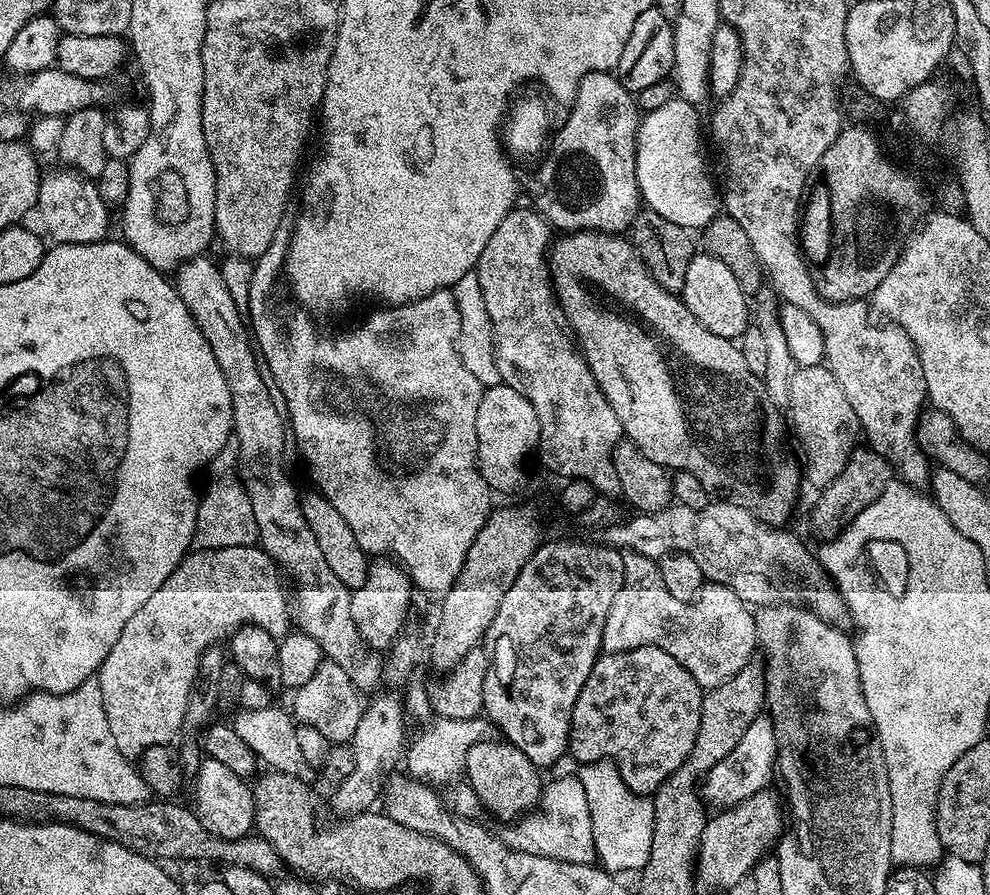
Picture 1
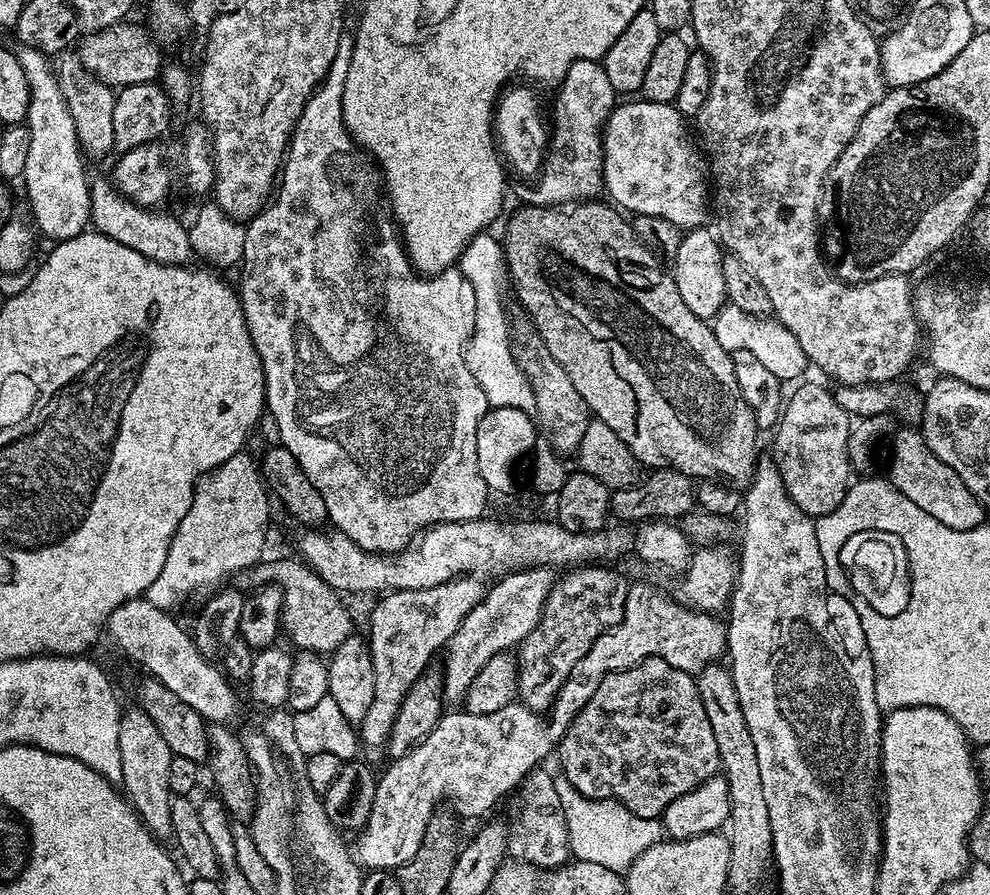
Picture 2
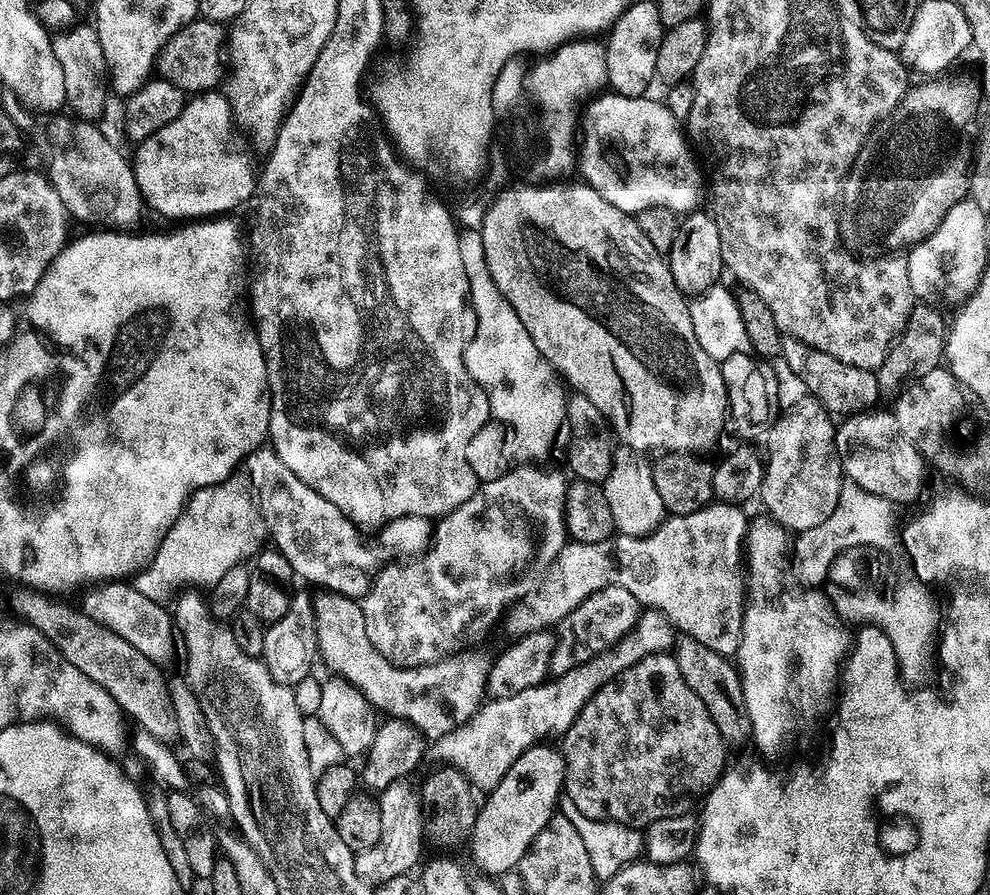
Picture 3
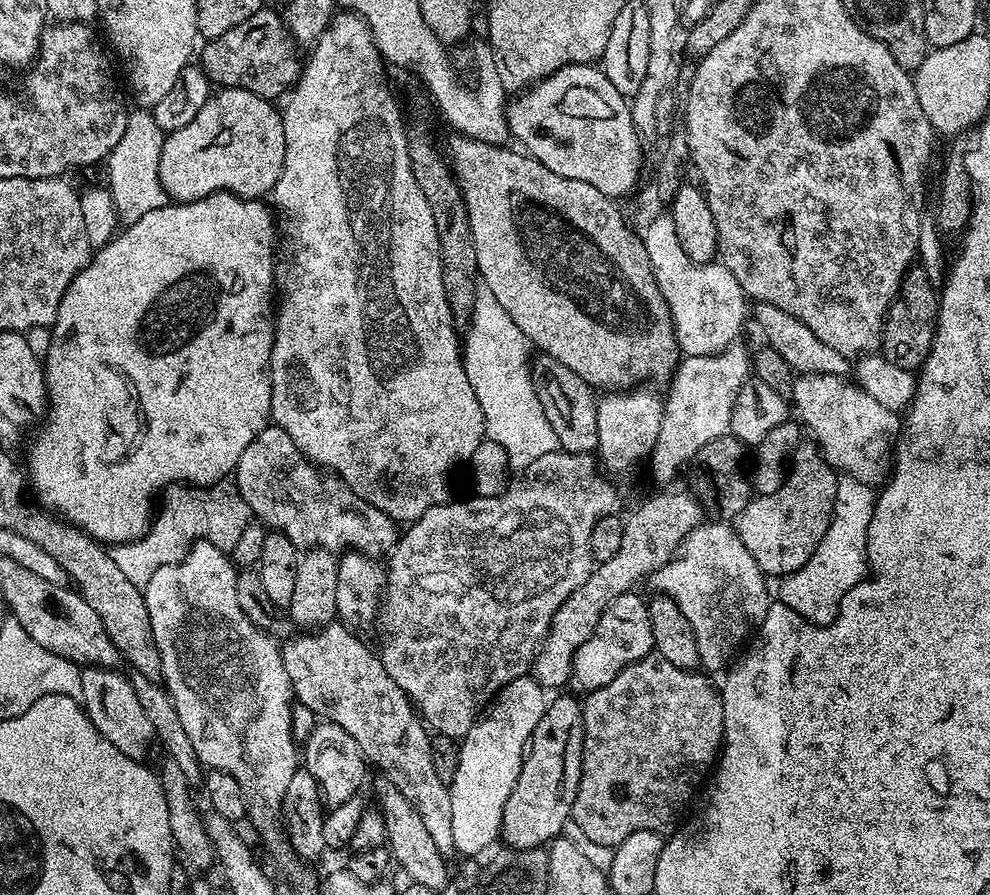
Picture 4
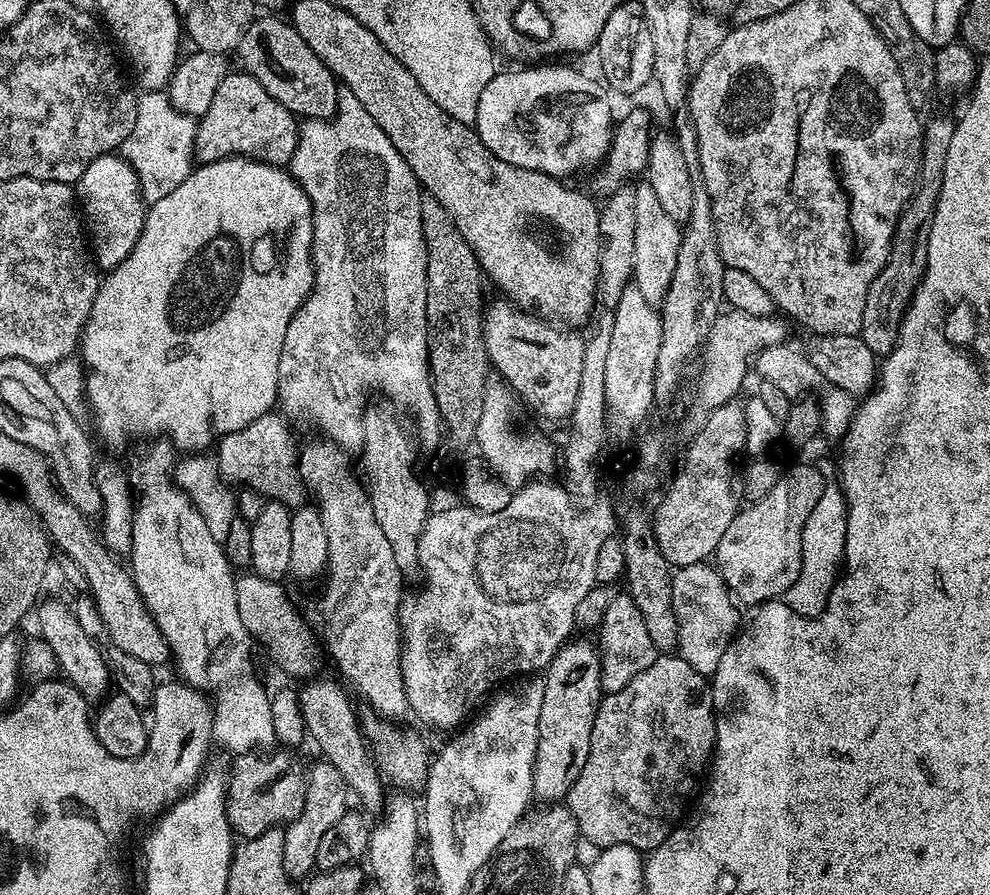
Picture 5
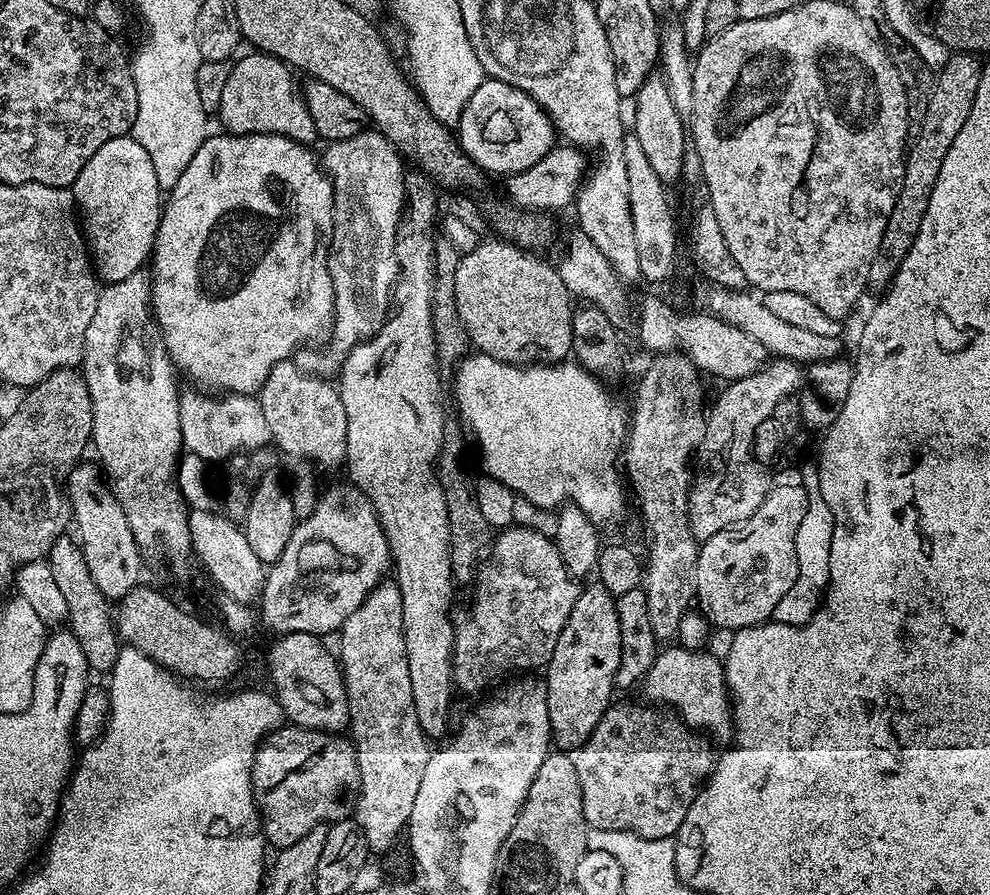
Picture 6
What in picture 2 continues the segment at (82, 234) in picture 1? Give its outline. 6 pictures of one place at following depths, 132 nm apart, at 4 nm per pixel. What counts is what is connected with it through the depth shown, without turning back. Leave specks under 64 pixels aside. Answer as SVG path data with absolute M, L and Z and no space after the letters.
M21 47L18 55L30 90L26 117L30 151L27 152L22 182L36 218L34 224L39 235L49 236L52 242L74 240L83 237L92 218L90 176L84 173L85 157L74 130L74 118L70 118L53 61L51 64L48 61L51 59L39 48Z

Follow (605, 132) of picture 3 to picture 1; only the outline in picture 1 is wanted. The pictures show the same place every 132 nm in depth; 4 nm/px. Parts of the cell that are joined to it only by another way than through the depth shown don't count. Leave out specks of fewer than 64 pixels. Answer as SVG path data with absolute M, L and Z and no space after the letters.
M674 98L670 102L666 102L666 106L662 106L653 112L643 113L640 121L640 128L636 131L636 185L640 191L640 199L650 210L654 210L658 214L662 214L662 218L666 218L669 222L674 222L678 226L689 230L703 230L708 223L721 211L722 200L718 195L718 188L712 185L712 176L708 173L708 164L704 161L704 144L700 141L700 116L697 105L686 102L679 98Z

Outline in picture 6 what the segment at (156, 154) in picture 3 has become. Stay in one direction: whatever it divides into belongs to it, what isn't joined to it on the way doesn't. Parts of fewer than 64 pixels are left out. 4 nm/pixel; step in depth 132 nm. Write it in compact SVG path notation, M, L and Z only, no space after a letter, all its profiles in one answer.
M252 50L249 53L240 61L237 59L228 69L226 87L222 89L222 106L218 113L218 119L224 123L223 131L233 136L269 132L299 144L315 145L318 137L314 118L310 118L301 85L296 85L292 77L293 69L277 56L270 56L266 52Z

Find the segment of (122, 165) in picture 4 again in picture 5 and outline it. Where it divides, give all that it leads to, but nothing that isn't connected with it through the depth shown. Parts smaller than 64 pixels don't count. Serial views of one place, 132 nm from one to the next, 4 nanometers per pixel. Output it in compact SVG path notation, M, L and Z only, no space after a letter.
M164 90L144 92L136 105L138 118L134 118L134 130L130 130L130 138L124 140L118 152L138 174L145 205L154 206L158 198L166 198L170 190L182 186L184 179L192 173L198 124L193 117L178 111L169 102L167 91Z

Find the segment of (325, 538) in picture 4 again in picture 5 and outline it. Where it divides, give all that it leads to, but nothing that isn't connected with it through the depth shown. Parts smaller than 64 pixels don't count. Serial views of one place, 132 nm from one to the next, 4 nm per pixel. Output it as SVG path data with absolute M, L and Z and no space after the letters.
M273 410L262 414L262 418L254 418L250 426L242 426L242 430L234 430L232 434L222 437L215 445L214 455L220 467L220 475L225 480L236 486L252 488L268 500L277 500L280 504L286 504L295 510L305 503L306 489L304 480L300 476L298 443L296 444L295 438L292 437L287 423L289 424L289 421L279 411Z

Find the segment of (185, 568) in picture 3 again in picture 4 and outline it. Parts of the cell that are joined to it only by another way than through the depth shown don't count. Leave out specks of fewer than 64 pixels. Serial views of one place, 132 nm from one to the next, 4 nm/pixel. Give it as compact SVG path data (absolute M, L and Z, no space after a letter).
M183 482L170 484L164 489L152 525L141 540L130 540L127 544L113 544L110 551L122 574L144 589L150 582L154 570L167 564L177 564L198 540L231 550L250 521L248 503L241 498L235 487L209 486L198 488Z

